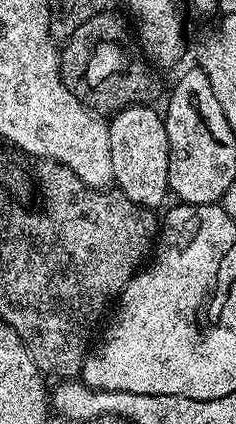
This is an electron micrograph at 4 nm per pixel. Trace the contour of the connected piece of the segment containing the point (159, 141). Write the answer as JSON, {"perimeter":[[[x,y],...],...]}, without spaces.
{"perimeter":[[[150,105],[123,108],[112,115],[108,126],[108,145],[112,151],[112,173],[117,190],[147,209],[155,209],[168,199],[168,133],[166,121]]]}

